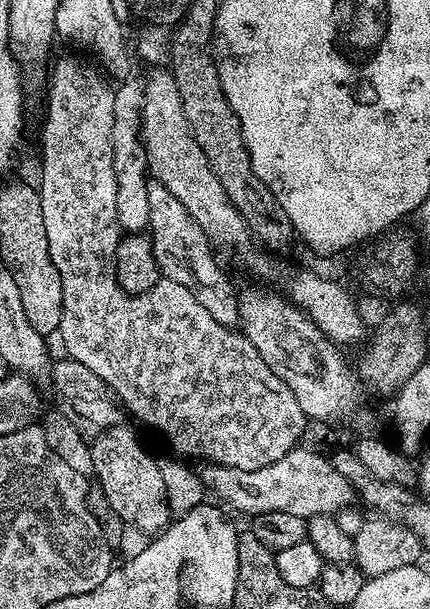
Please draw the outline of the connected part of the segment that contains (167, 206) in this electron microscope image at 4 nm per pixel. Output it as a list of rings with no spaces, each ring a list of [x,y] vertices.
[[[151,182],[148,183],[147,190],[149,194],[147,228],[153,246],[153,258],[157,258],[160,273],[166,279],[185,286],[189,290],[189,294],[193,294],[193,298],[197,298],[197,302],[201,302],[201,306],[205,306],[205,310],[209,310],[209,314],[213,314],[213,318],[217,318],[217,322],[228,326],[238,325],[239,292],[237,287],[235,288],[234,282],[227,277],[226,270],[215,261],[216,253],[213,251],[211,243],[207,241],[205,230],[201,230],[201,226],[197,226],[197,222],[193,222],[189,210],[185,210],[185,206],[181,206],[181,202],[177,202],[177,198],[173,198],[173,194],[169,194],[169,190],[165,190],[165,186]]]

